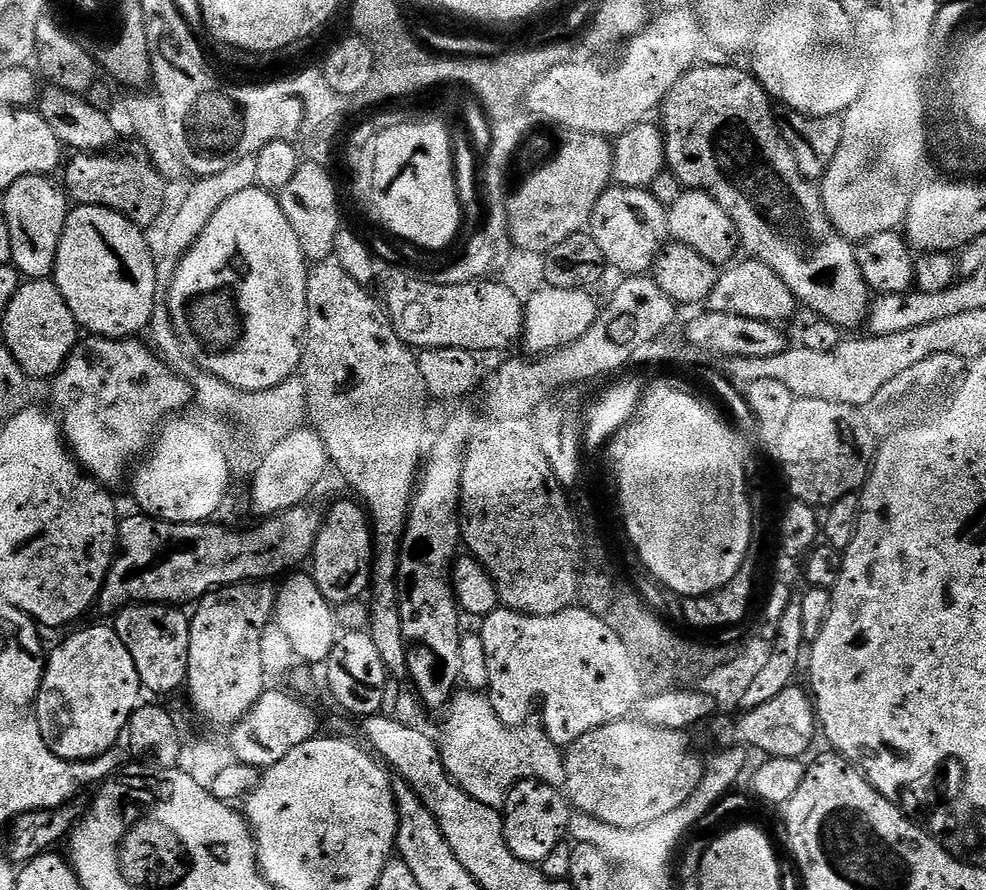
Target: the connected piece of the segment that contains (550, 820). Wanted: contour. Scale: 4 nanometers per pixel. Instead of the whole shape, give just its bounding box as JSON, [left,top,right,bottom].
[502,780,570,865]

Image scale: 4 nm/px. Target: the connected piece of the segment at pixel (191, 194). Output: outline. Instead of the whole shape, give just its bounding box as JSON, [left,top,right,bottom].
[156,155,258,286]

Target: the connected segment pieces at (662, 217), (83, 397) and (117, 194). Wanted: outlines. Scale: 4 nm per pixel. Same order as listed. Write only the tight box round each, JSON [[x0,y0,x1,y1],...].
[[590,186,670,274],[51,335,194,486],[63,154,166,230]]

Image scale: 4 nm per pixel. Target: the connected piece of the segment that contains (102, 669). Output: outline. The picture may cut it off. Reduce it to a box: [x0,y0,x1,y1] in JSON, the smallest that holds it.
[34,624,142,760]

